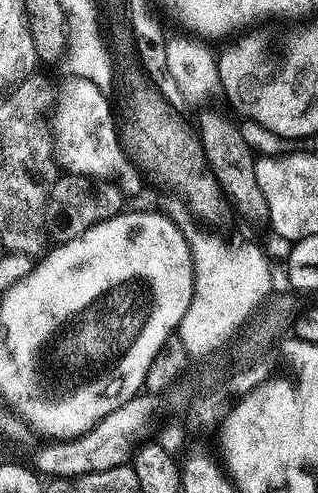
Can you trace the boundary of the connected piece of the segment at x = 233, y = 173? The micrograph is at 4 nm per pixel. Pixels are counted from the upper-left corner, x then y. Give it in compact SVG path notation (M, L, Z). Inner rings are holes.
M209 113L200 114L201 120L195 123L195 130L201 140L201 148L205 159L209 163L211 173L217 178L217 184L221 187L224 202L233 206L233 211L241 219L249 223L264 224L269 217L267 201L263 197L263 189L259 189L259 181L255 177L254 152L246 146L242 137L242 128L237 128L225 115Z

